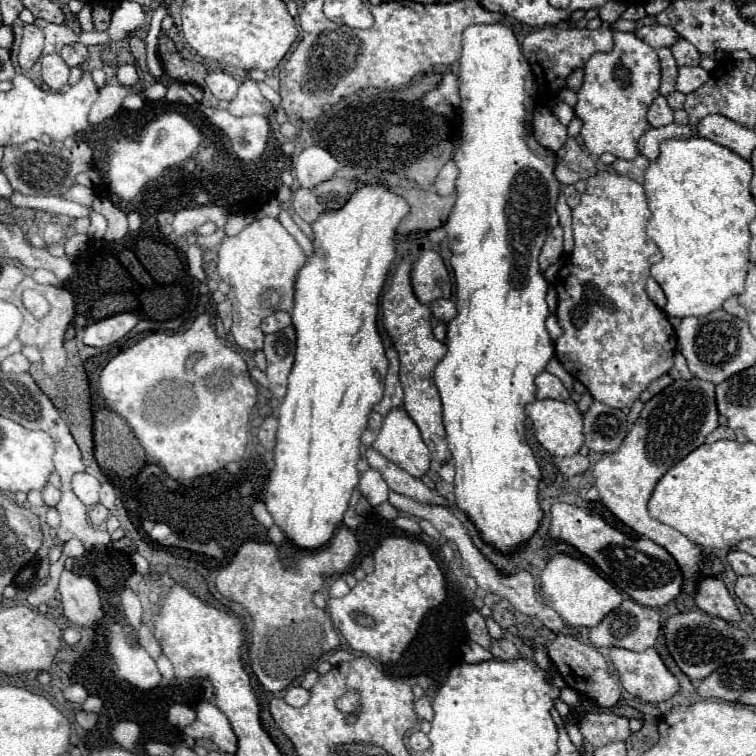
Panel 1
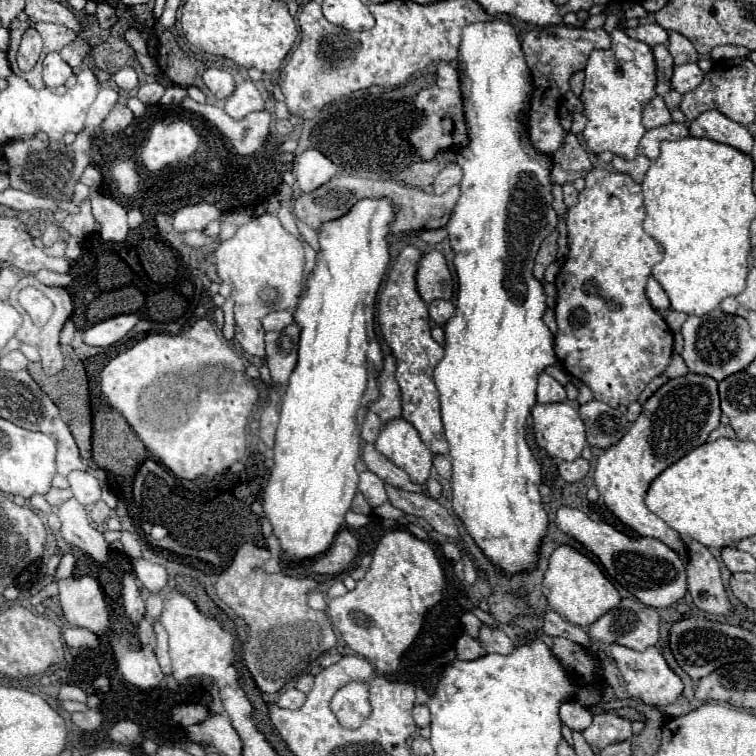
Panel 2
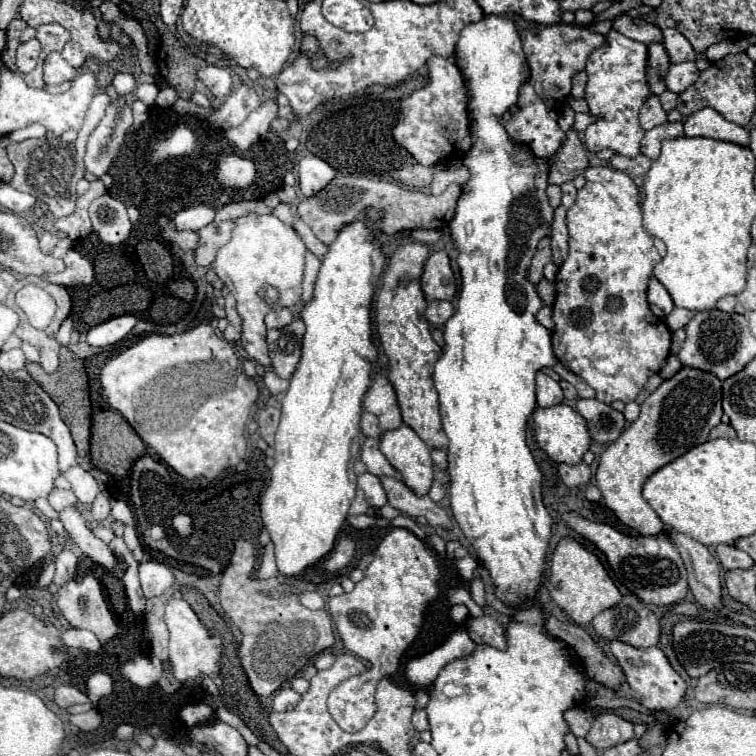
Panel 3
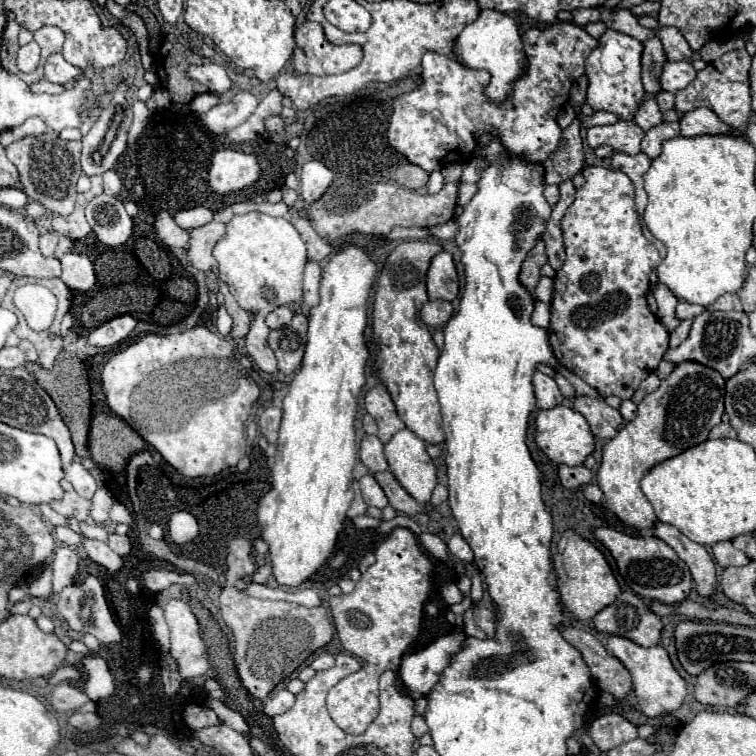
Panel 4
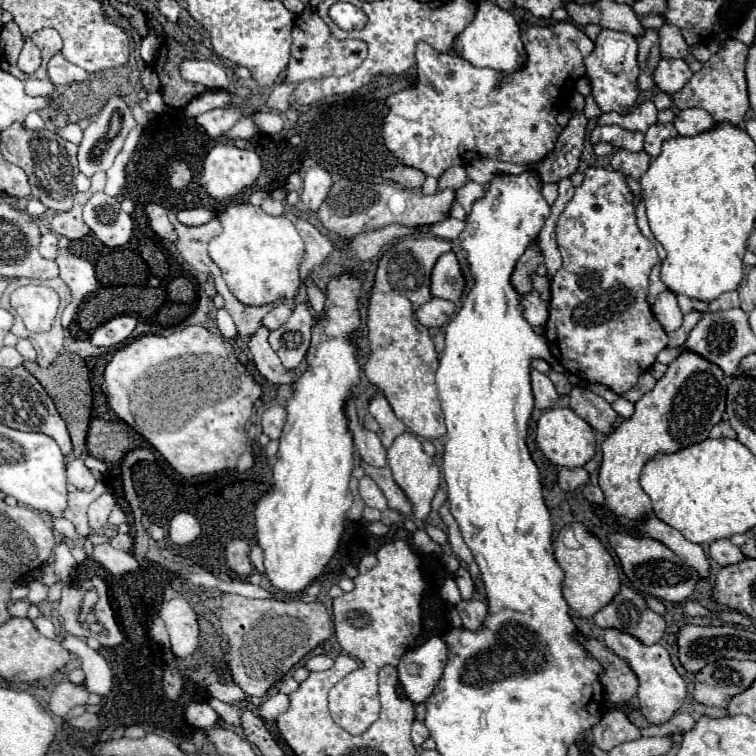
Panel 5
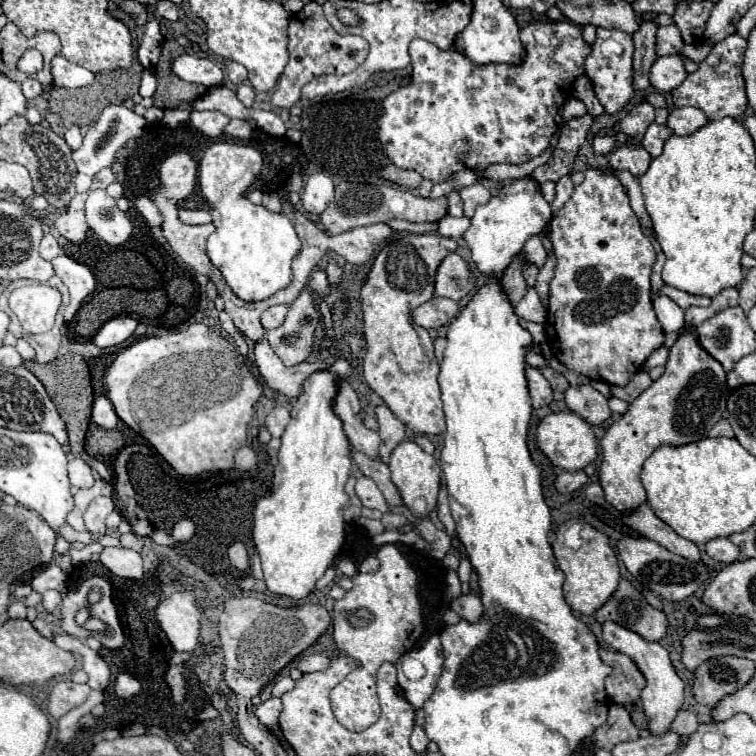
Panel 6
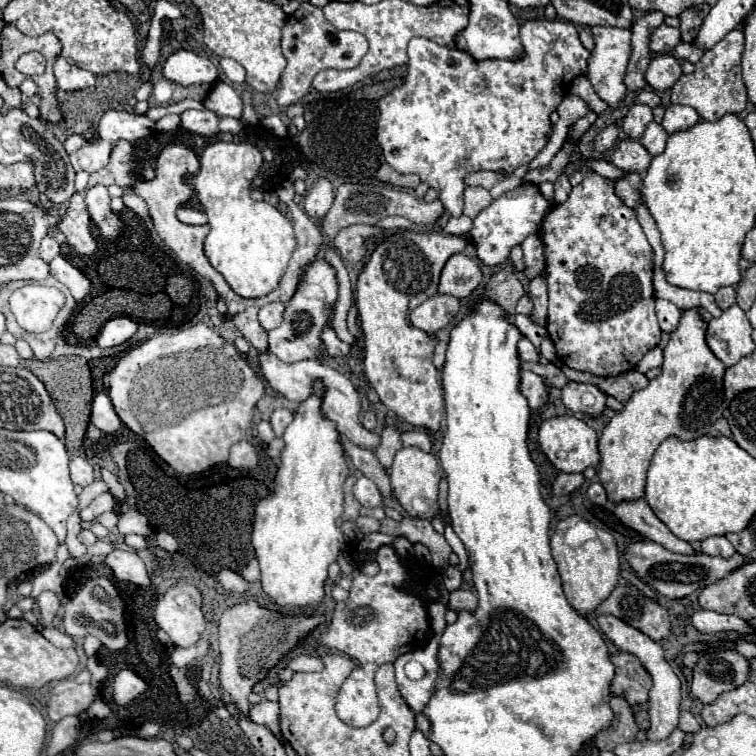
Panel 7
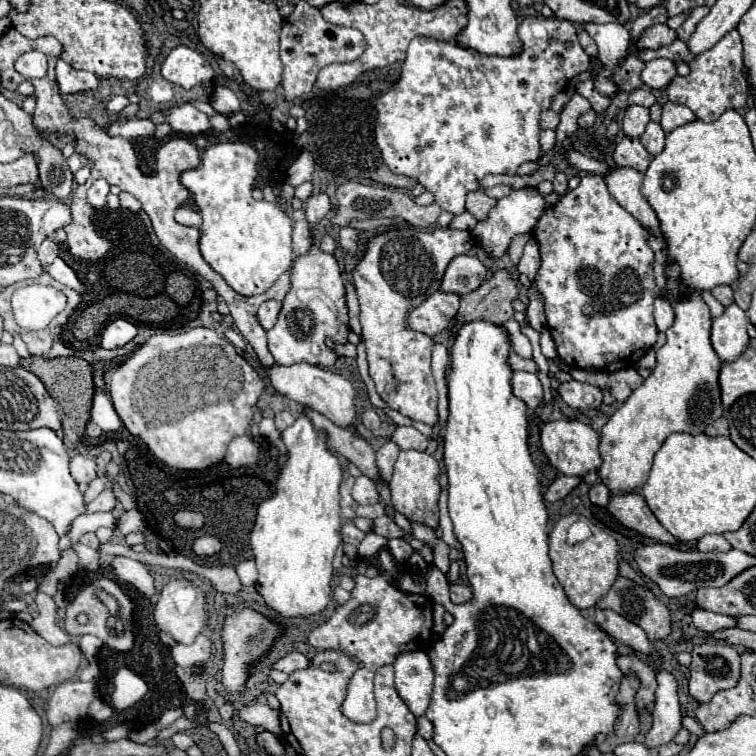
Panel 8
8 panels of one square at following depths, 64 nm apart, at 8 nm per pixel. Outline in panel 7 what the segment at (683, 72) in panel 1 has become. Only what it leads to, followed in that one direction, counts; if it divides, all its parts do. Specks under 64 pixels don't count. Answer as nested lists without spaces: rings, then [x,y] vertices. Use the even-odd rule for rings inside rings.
[[[658,56],[650,62],[646,70],[646,82],[658,92],[668,90],[680,76],[682,76],[682,70],[674,56]]]

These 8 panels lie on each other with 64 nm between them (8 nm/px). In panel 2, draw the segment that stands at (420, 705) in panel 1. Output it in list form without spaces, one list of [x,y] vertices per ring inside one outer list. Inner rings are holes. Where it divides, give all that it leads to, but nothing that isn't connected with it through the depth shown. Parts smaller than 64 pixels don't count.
[[[416,706],[414,708],[414,722],[418,728],[426,728],[430,724],[430,712],[428,706]]]

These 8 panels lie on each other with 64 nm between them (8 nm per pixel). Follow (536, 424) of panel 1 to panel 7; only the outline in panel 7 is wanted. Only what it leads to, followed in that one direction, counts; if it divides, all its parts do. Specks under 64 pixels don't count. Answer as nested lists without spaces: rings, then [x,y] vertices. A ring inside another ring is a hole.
[[[556,416],[550,420],[544,420],[540,426],[538,442],[542,452],[548,456],[548,460],[562,472],[584,472],[590,466],[600,464],[600,454],[598,454],[598,434],[582,420],[574,416]]]

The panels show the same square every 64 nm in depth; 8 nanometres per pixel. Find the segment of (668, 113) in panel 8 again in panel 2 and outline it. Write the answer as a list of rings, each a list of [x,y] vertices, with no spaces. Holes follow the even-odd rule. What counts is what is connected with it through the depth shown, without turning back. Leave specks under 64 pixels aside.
[[[706,110],[694,122],[690,122],[690,134],[734,146],[746,154],[750,154],[754,142],[752,134],[742,124],[722,116],[718,110]]]

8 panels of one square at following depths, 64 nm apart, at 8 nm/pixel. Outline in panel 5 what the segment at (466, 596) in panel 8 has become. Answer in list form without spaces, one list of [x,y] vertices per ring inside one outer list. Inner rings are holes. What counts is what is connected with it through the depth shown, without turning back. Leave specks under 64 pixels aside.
[[[476,598],[458,602],[456,610],[462,618],[462,626],[470,628],[470,630],[478,630],[484,622],[484,616],[486,616],[486,604],[482,600],[476,600]]]

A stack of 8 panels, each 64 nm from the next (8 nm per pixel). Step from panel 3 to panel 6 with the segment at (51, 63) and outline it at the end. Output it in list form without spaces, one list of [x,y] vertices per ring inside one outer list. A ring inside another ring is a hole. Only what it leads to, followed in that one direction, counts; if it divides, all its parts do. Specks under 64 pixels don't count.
[[[56,56],[52,60],[52,76],[54,76],[54,86],[62,88],[82,88],[94,82],[94,74],[90,70],[68,62],[64,56]]]

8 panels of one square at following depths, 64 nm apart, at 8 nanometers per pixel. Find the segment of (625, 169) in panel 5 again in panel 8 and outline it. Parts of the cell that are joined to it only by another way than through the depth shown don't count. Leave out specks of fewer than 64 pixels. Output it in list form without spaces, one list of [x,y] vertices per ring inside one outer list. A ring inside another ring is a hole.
[[[624,138],[616,144],[616,150],[614,150],[614,162],[618,166],[632,166],[640,172],[644,172],[650,164],[652,156],[648,154],[648,150],[640,144],[638,138]]]

